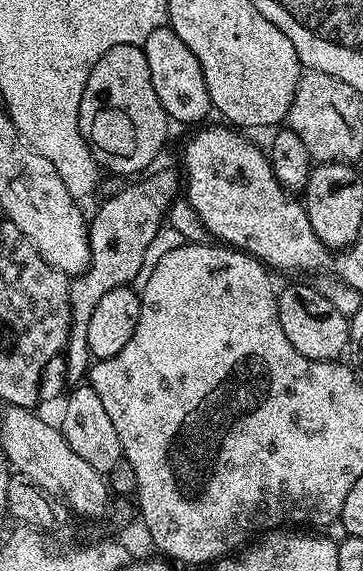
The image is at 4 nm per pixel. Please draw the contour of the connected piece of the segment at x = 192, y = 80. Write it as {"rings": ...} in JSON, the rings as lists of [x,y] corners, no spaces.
{"rings":[[[169,26],[153,30],[153,34],[145,38],[141,47],[145,62],[149,62],[149,78],[153,82],[153,91],[157,93],[157,102],[161,102],[168,121],[195,124],[191,126],[202,125],[206,121],[203,119],[212,115],[213,109],[201,66],[197,58],[193,58],[193,50],[189,50],[189,46],[185,46],[185,42],[181,42],[181,38],[177,38],[177,34]]]}

